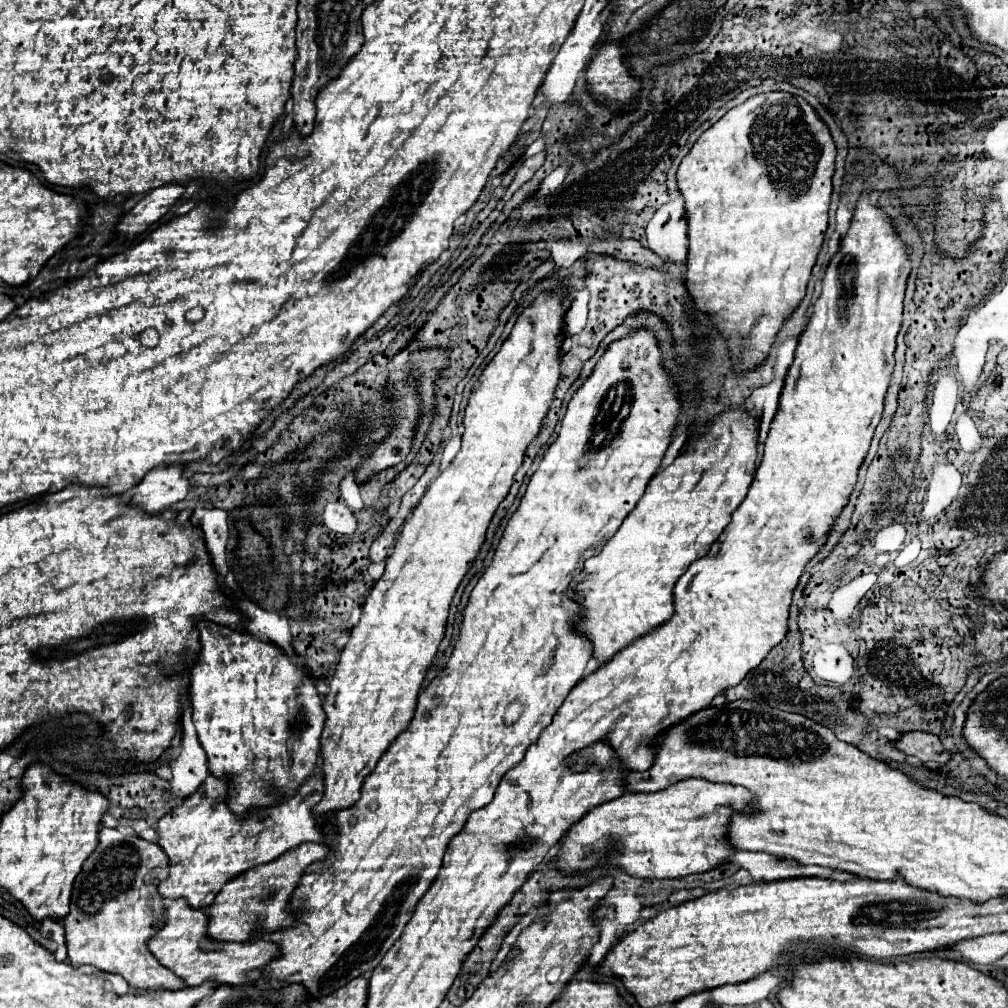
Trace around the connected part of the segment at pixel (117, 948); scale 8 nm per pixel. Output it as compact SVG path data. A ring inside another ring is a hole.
M104 826L100 830L100 844L88 856L88 860L82 866L82 872L74 880L70 912L64 918L66 948L72 966L92 964L104 972L120 974L128 982L128 986L140 990L152 990L152 988L180 990L186 986L182 978L178 978L170 968L162 966L148 950L148 940L164 926L166 910L164 910L164 898L158 894L158 884L168 876L168 866L170 866L168 856L164 854L164 850L160 850L160 846L146 842L138 836L122 836L116 828ZM154 868L160 868L160 872L152 874Z

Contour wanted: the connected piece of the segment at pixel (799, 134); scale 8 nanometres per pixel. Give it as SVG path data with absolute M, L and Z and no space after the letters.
M764 92L764 94L756 94L756 96L748 98L740 106L728 110L716 124L712 124L694 142L692 150L680 162L678 188L684 194L684 202L686 202L688 238L690 238L688 262L686 262L688 292L694 298L694 306L698 310L706 312L712 318L714 326L718 326L724 332L724 336L728 338L728 348L732 352L732 360L734 360L734 366L738 372L750 370L766 358L782 322L792 314L792 310L804 298L812 266L816 264L816 256L820 252L820 246L822 246L822 240L824 240L824 234L828 228L828 206L830 206L830 196L832 196L834 158L836 158L836 146L834 146L830 128L804 98L788 94L788 92Z

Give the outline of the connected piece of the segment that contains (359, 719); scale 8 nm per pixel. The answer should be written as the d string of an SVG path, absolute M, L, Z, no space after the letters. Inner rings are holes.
M566 286L550 292L546 290L540 292L534 302L518 316L508 340L502 342L498 354L482 370L478 382L472 388L468 406L464 410L464 434L460 452L450 462L450 466L430 484L424 498L414 508L412 518L402 528L392 556L386 560L382 578L374 584L366 602L362 604L360 622L352 628L350 640L340 652L334 678L330 680L334 706L324 706L326 726L322 732L322 766L326 788L320 806L316 806L320 814L328 810L342 810L360 798L360 786L364 778L374 770L394 738L406 730L408 722L412 720L424 674L446 634L452 596L470 564L476 560L480 546L484 544L490 520L500 502L506 498L514 474L522 466L524 452L528 444L538 436L542 420L546 418L548 408L554 400L564 356L560 348L566 316L564 302L568 302Z

